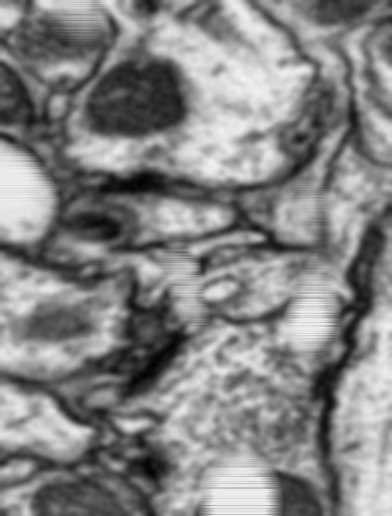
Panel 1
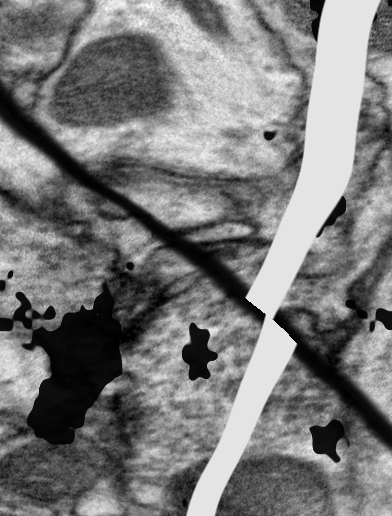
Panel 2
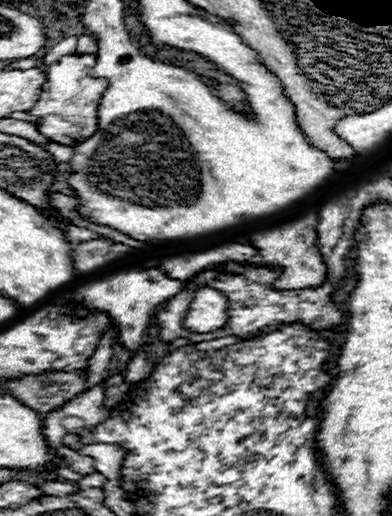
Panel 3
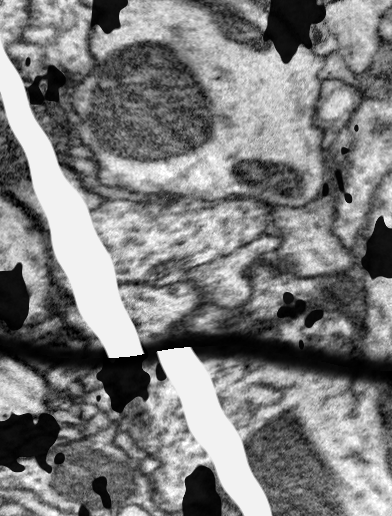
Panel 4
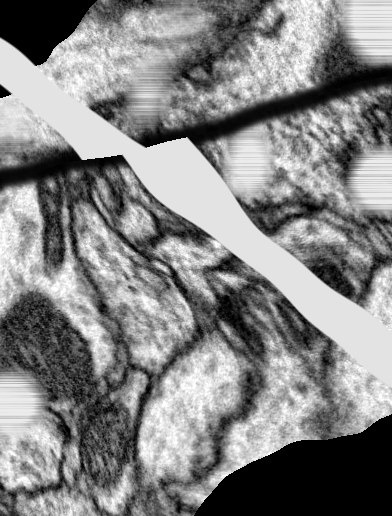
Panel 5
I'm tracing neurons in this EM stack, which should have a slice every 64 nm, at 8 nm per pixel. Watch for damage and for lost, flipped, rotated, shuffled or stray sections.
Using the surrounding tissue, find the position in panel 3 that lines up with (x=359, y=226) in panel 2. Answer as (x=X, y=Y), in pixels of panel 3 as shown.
(x=323, y=236)

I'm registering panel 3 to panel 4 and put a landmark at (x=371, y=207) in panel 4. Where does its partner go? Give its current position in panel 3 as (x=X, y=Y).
(x=352, y=224)

